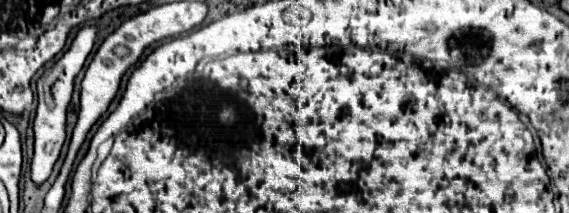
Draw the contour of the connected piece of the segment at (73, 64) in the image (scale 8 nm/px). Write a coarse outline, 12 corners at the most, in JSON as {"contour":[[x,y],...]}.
{"contour":[[82,26],[36,82],[30,180],[48,180],[66,140],[74,78],[94,46]]}

